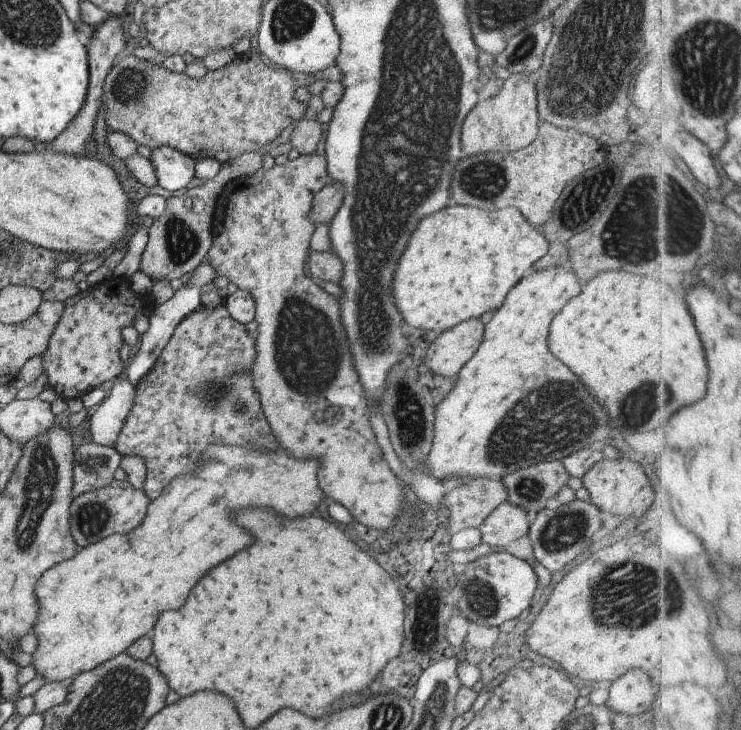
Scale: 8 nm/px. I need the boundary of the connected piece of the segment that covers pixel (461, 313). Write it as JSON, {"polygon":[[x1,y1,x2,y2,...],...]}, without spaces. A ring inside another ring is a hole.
{"polygon":[[447,206,445,210,438,210,435,214,431,214,429,218,423,218,417,226,417,230,413,232,411,240,405,246,403,256,399,258,397,270,395,270,395,278,393,278,393,300,394,305,399,311,400,317,406,324,406,328,421,328,421,330,433,330,433,332,440,334,444,330,459,324,460,322,479,318,485,312,493,312,501,306,505,294,509,292,509,288,523,276,525,270,532,269,534,264,541,259,547,252,548,244,547,239,543,236,540,228,536,228,521,214,520,210,513,207,505,207,496,211,485,209,476,209,468,206]]}

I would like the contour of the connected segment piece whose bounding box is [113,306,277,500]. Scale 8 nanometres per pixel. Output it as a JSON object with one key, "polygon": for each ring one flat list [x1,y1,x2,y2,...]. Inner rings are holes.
{"polygon":[[225,306,204,309,203,307,181,319,165,343,165,374,147,373,134,386,134,401,121,427,114,449,123,456,139,456,146,466,146,477,142,490,152,500,175,477,191,475,198,468,197,460,202,448,207,445,247,447,247,444,261,444,267,452,277,450,273,434,263,416,257,391,253,388,250,368,255,354,254,338,248,335,244,325,235,322],[242,406,238,412,236,408]]}

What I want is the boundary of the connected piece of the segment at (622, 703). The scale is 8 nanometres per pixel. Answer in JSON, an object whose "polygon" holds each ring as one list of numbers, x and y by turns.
{"polygon":[[629,670,625,676,615,680,609,688,607,706,619,714,643,714,651,708,653,686,643,670]]}

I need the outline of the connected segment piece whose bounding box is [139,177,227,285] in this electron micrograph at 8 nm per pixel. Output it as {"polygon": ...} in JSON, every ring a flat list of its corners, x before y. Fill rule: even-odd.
{"polygon":[[218,177,217,179,207,179,203,184,193,186,189,190,179,193,173,193,168,199,165,199,163,212,152,220,151,226,147,229,147,242,140,258,139,271,143,272,153,281,169,281,176,285,196,268,203,260,206,252,209,250,212,234,212,225,214,220,214,206,217,196,221,189,226,185,227,178]]}

